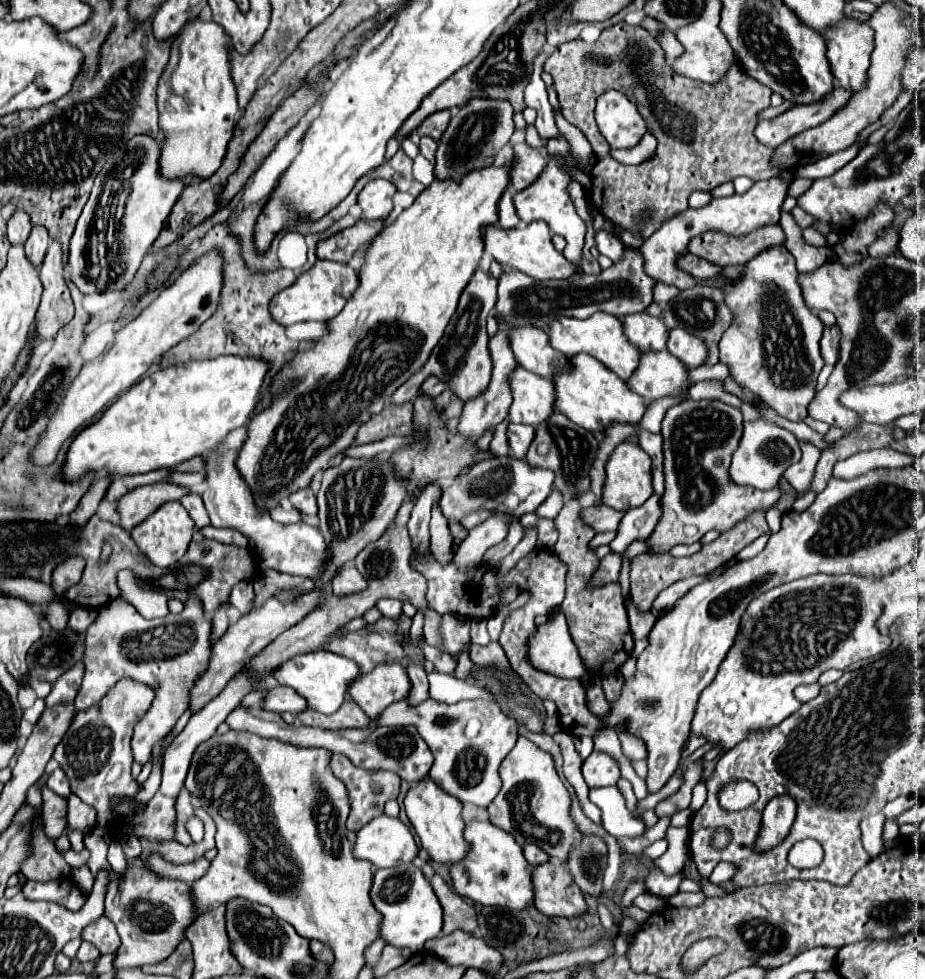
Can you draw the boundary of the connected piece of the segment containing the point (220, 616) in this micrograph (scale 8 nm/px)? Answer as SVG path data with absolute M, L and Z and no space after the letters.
M227 603L226 605L218 609L212 618L212 634L210 638L212 645L217 639L220 638L221 635L223 635L227 631L229 627L228 609L229 604Z

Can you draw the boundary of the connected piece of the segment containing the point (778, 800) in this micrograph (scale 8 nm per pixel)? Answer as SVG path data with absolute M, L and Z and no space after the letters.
M790 795L774 797L764 809L760 835L754 843L756 851L764 853L768 849L778 847L786 839L794 823L794 817L796 817L796 801Z

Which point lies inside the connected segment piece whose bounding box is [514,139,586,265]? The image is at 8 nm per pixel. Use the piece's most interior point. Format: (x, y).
(546, 199)

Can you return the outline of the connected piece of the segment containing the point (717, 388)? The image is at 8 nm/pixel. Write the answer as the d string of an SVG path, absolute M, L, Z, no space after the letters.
M700 381L700 383L690 387L688 397L694 399L694 401L700 401L700 399L720 399L720 401L724 401L724 403L736 407L736 409L742 407L742 401L736 395L726 393L720 381L718 383L716 381Z

